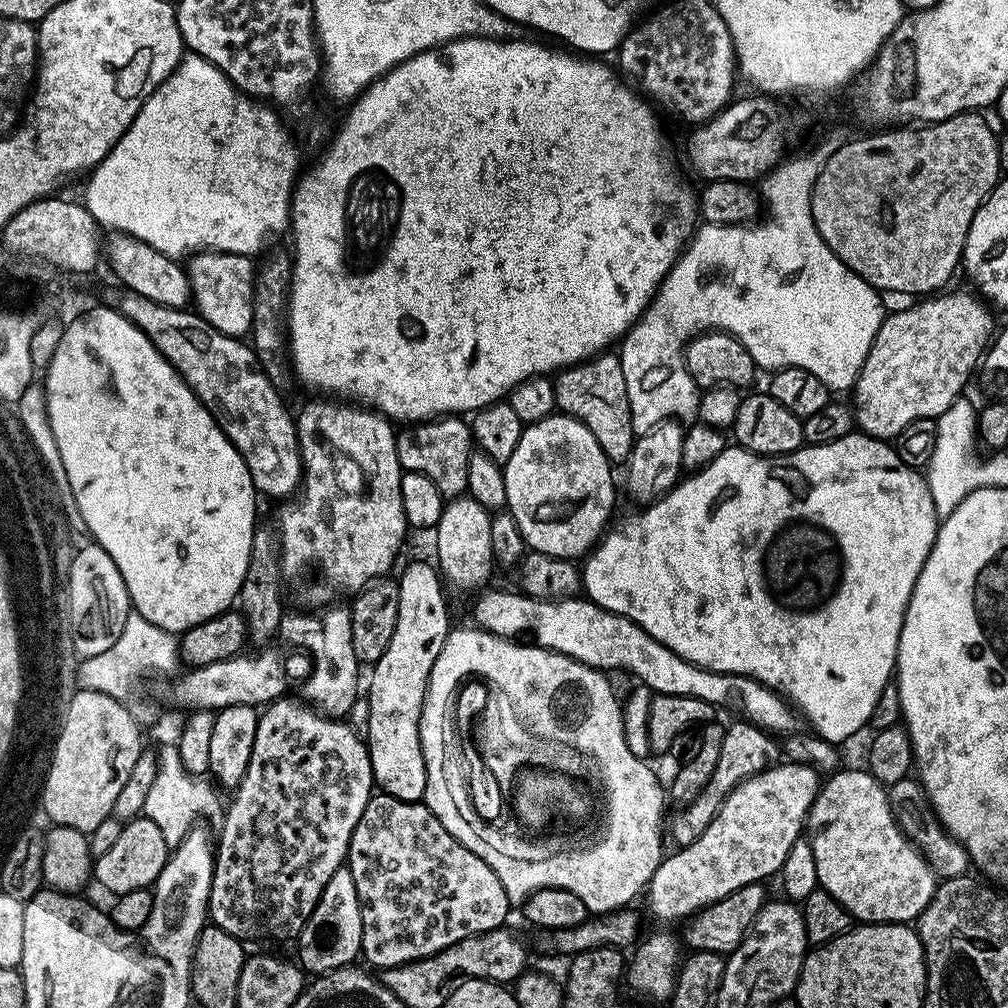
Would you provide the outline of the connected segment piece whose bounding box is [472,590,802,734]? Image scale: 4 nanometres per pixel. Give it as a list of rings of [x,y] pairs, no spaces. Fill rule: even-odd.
[[[519,590],[488,591],[481,591],[475,597],[476,605],[472,608],[472,616],[477,620],[473,621],[485,632],[505,638],[520,638],[523,632],[529,632],[541,648],[574,658],[605,674],[612,674],[615,668],[621,668],[637,676],[635,679],[639,683],[645,684],[658,696],[702,698],[702,702],[713,706],[740,700],[740,708],[745,712],[741,713],[769,734],[791,734],[801,727],[801,717],[794,711],[793,705],[775,688],[767,688],[751,676],[712,672],[709,668],[691,664],[674,650],[662,646],[662,642],[650,638],[650,634],[646,634],[646,630],[642,630],[642,626],[630,618],[614,614],[593,600],[575,597],[566,600],[535,600],[533,596],[525,596]]]

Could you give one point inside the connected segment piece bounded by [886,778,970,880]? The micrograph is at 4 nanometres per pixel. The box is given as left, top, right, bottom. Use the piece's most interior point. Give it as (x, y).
(913, 813)

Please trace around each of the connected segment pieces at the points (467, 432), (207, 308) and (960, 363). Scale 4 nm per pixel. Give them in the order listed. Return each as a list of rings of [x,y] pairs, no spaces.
[[[459,415],[441,416],[434,420],[412,422],[396,433],[396,449],[404,472],[426,474],[443,494],[445,501],[465,495],[470,482],[470,458],[474,451],[472,429]]]
[[[198,252],[187,261],[186,271],[195,311],[210,326],[214,326],[214,330],[237,338],[251,333],[257,267],[257,261],[252,256],[229,252]]]
[[[971,291],[947,292],[921,299],[924,300],[921,304],[904,308],[893,316],[885,315],[880,323],[878,334],[866,354],[864,365],[854,385],[854,424],[865,436],[891,441],[906,426],[910,426],[910,422],[943,417],[951,409],[952,403],[961,399],[963,392],[960,391],[967,386],[972,371],[975,368],[977,371],[994,336],[993,309]]]

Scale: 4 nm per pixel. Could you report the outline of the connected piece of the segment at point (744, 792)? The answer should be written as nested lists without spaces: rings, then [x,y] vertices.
[[[777,762],[757,776],[746,778],[734,786],[734,790],[724,797],[718,814],[714,814],[714,822],[702,830],[699,838],[677,847],[673,856],[672,853],[665,855],[658,870],[654,870],[646,889],[649,910],[660,920],[684,922],[701,912],[706,905],[718,902],[718,898],[726,898],[726,894],[734,894],[734,890],[742,886],[767,881],[767,876],[775,877],[782,862],[786,862],[786,854],[790,854],[790,846],[794,846],[794,842],[801,839],[805,831],[808,811],[820,792],[821,783],[821,773],[815,768],[805,764]]]

